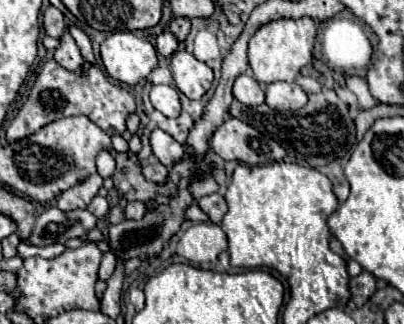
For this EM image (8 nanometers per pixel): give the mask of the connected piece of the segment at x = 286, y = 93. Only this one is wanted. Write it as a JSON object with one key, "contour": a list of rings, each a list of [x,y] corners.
{"contour":[[[269,83],[265,103],[275,111],[297,111],[307,103],[307,95],[297,83]]]}

